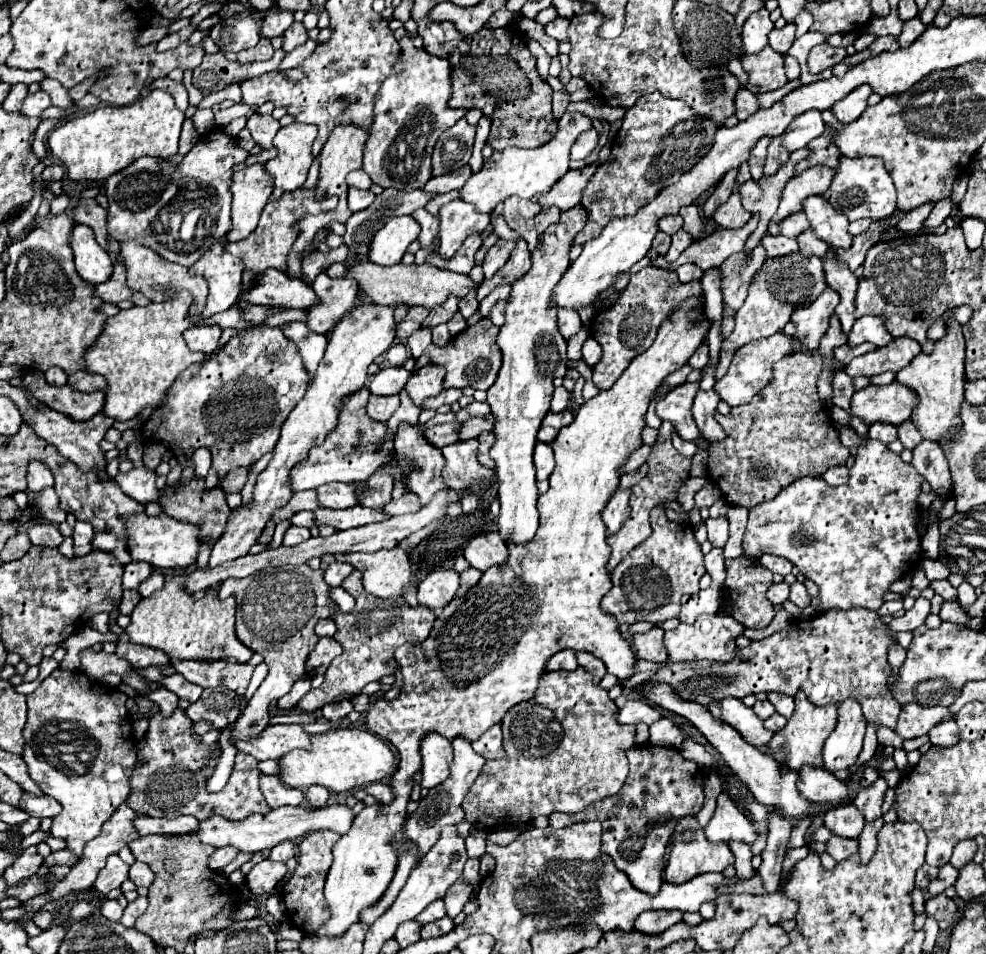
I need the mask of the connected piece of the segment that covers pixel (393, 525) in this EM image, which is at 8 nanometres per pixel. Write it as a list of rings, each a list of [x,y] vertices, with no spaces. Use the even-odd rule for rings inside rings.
[[[441,490],[441,494],[435,494],[433,500],[423,506],[419,512],[415,514],[405,514],[405,516],[393,516],[385,522],[379,522],[379,524],[367,524],[367,526],[359,526],[359,528],[349,528],[349,530],[343,530],[343,532],[335,532],[333,536],[329,538],[309,538],[307,542],[299,544],[299,546],[293,546],[293,548],[285,548],[285,546],[279,546],[275,550],[265,550],[261,554],[247,554],[247,556],[241,556],[237,560],[231,560],[231,562],[225,562],[223,566],[217,566],[217,568],[199,568],[195,570],[193,574],[187,576],[187,582],[185,582],[185,588],[187,592],[199,592],[203,588],[209,588],[209,586],[215,586],[215,584],[221,584],[225,582],[227,578],[245,578],[257,570],[263,570],[267,566],[285,566],[285,564],[305,564],[309,558],[321,558],[325,554],[345,554],[345,552],[377,552],[377,550],[383,550],[383,548],[395,548],[403,538],[407,538],[409,534],[425,528],[427,524],[439,520],[445,516],[447,508],[453,504],[453,502],[461,502],[465,496],[469,494],[457,494],[457,490]]]

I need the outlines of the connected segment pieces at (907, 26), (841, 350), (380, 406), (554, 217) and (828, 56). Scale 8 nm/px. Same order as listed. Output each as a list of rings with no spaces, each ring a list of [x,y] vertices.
[[[911,18],[911,20],[907,20],[907,22],[903,24],[903,32],[901,32],[901,36],[897,38],[899,46],[901,46],[901,48],[907,48],[909,44],[913,44],[915,38],[919,38],[919,36],[923,34],[925,28],[927,28],[927,26],[925,26],[919,18]]]
[[[865,342],[860,346],[855,346],[855,348],[851,348],[851,346],[845,344],[834,350],[834,357],[841,362],[841,364],[849,364],[853,358],[860,355],[863,356],[863,354],[871,352],[871,350],[875,350],[875,346],[869,344],[869,342]]]
[[[373,394],[367,404],[367,414],[373,420],[387,422],[397,408],[399,408],[399,396],[375,396]]]
[[[549,206],[549,210],[543,210],[543,212],[535,218],[535,228],[537,228],[539,232],[545,232],[551,224],[555,224],[555,222],[559,220],[559,214],[561,214],[561,210]]]
[[[817,44],[811,48],[809,58],[807,58],[807,66],[811,74],[819,74],[839,62],[843,62],[847,56],[845,48],[833,48],[829,44]]]

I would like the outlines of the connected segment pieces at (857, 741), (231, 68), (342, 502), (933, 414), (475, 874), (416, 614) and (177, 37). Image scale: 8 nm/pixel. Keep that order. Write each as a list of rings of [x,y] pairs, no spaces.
[[[845,698],[839,706],[837,726],[823,748],[823,766],[829,772],[847,770],[857,762],[863,748],[865,726],[867,722],[861,712],[861,704],[855,698]]]
[[[279,48],[275,50],[275,56],[271,60],[240,65],[236,61],[227,60],[221,52],[205,54],[203,62],[193,70],[193,86],[197,86],[201,94],[207,96],[221,90],[227,82],[239,82],[271,72],[275,66],[281,64],[283,56],[285,52]]]
[[[331,482],[317,488],[317,500],[321,502],[321,508],[331,510],[343,510],[357,504],[355,490],[363,484],[343,484],[343,482]]]
[[[945,320],[945,326],[947,326],[945,336],[935,342],[931,352],[919,352],[901,372],[897,372],[897,380],[915,390],[919,398],[919,404],[913,410],[911,420],[919,428],[921,436],[927,440],[951,438],[961,428],[959,408],[963,402],[965,340],[961,324],[957,320]]]
[[[469,858],[463,870],[463,876],[469,884],[477,884],[479,882],[479,860],[477,858]]]
[[[353,570],[341,586],[355,598],[355,608],[351,612],[345,614],[339,608],[333,612],[333,620],[337,624],[335,640],[343,646],[343,654],[333,660],[323,684],[317,690],[309,690],[305,698],[301,698],[297,706],[303,712],[321,710],[339,694],[357,694],[365,688],[365,684],[395,674],[395,648],[399,648],[405,642],[423,642],[429,636],[435,622],[435,614],[431,608],[413,608],[405,600],[381,600],[377,596],[367,594],[361,584],[361,572],[357,570]]]
[[[173,32],[173,34],[167,34],[163,40],[159,40],[157,50],[159,52],[165,52],[165,50],[171,50],[171,48],[177,48],[179,44],[181,44],[181,34],[179,32]]]

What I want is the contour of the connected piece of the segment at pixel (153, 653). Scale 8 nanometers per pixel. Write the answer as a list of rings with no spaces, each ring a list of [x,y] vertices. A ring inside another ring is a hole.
[[[115,608],[111,612],[111,632],[119,634],[119,642],[117,642],[117,656],[119,658],[125,658],[133,668],[145,668],[145,666],[167,666],[169,664],[169,658],[163,650],[153,650],[153,648],[147,648],[147,646],[137,646],[133,642],[129,642],[129,636],[125,634],[123,628],[119,628],[115,624],[115,618],[119,616],[119,608]]]

